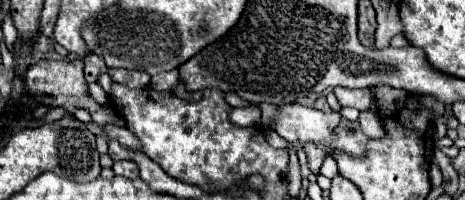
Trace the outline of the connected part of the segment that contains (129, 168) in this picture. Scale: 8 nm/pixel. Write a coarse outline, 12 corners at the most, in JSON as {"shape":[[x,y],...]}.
{"shape":[[127,160],[115,162],[113,172],[125,178],[137,178],[139,168]]}

